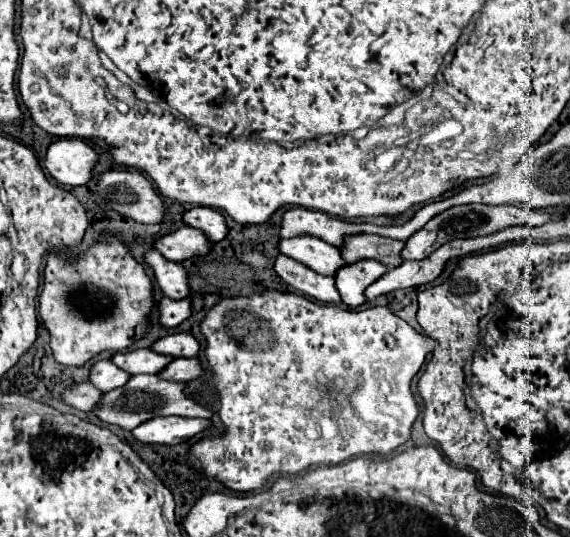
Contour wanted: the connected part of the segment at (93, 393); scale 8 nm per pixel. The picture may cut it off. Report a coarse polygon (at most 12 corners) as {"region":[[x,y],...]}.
{"region":[[87,382],[73,384],[61,392],[67,406],[93,410],[101,392]]}

